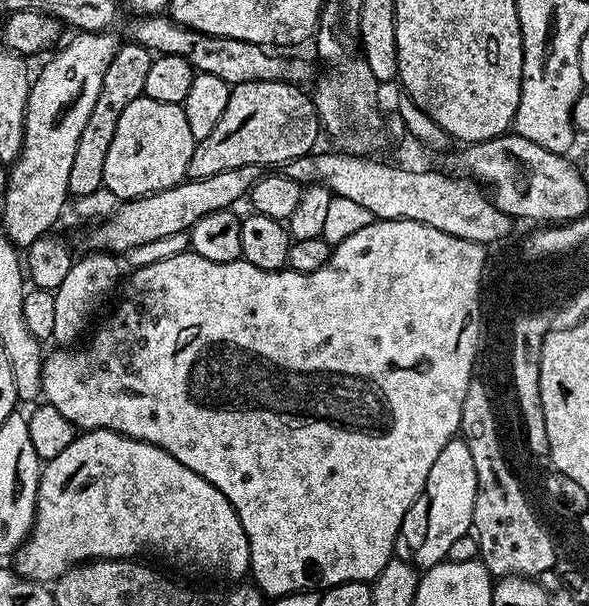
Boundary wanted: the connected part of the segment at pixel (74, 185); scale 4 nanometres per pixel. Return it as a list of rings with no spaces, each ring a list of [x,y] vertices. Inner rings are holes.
[[[128,40],[120,45],[114,60],[110,60],[110,68],[106,68],[106,77],[102,79],[102,92],[98,92],[94,112],[90,112],[90,120],[86,120],[86,128],[82,128],[82,136],[78,136],[78,148],[74,151],[68,185],[68,193],[73,199],[87,196],[102,186],[106,152],[114,136],[118,116],[123,112],[126,104],[143,95],[146,76],[150,72],[153,57],[153,51]]]

